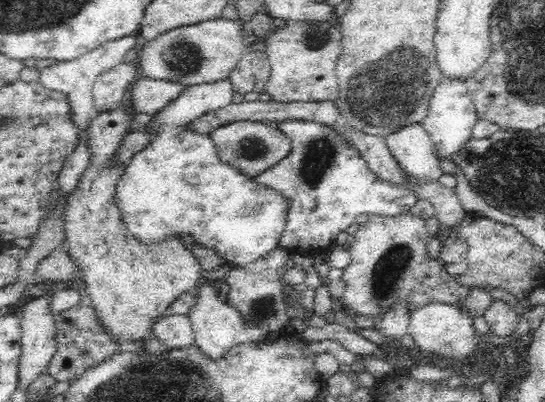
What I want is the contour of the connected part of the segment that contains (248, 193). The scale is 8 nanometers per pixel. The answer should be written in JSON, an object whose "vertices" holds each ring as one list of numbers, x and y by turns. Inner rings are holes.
{"vertices":[[229,77,204,85,192,85,186,87,171,105,153,114,148,124,152,127,152,144,130,158,124,177,118,182,116,194,128,231,141,242,160,242,170,234,190,234,200,242,200,246,208,246,229,266,250,264,278,247,278,238,286,222,288,202,274,191,254,185,254,179,238,174,220,162,209,134,192,134,185,128,185,124,193,118,232,103,232,94,234,89]]}

